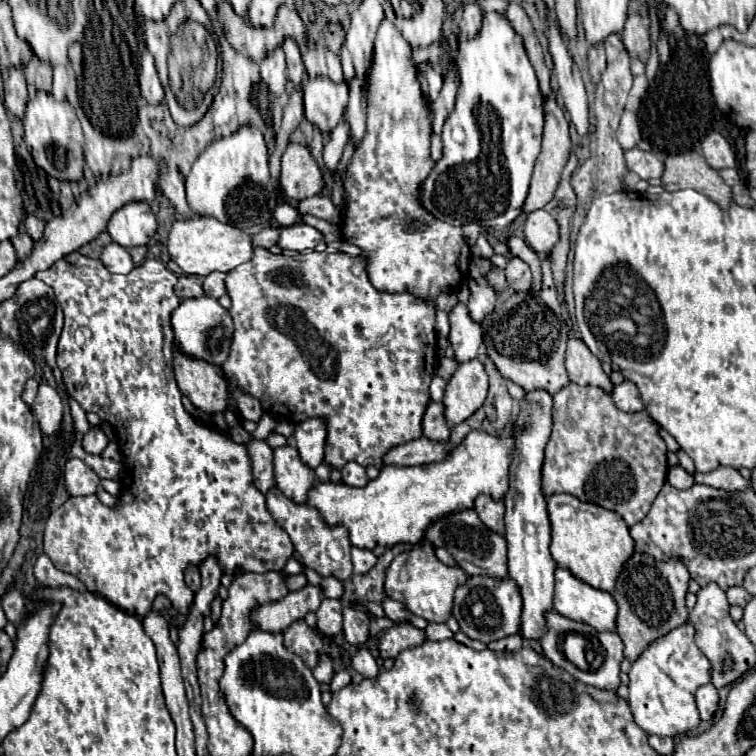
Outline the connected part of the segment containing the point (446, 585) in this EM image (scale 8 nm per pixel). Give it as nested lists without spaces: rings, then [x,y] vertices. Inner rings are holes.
[[[426,542],[416,546],[412,552],[396,556],[386,572],[386,594],[400,600],[408,612],[426,618],[428,622],[446,622],[452,612],[454,590],[466,582],[466,572],[462,568],[444,566],[436,556],[434,548]]]

